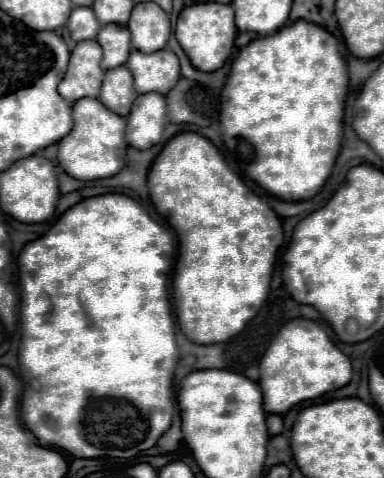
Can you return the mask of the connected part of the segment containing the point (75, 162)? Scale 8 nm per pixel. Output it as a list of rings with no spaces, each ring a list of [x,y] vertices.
[[[98,98],[78,100],[72,106],[72,116],[74,116],[74,128],[70,136],[62,138],[58,144],[58,162],[64,168],[64,172],[84,182],[110,178],[118,174],[126,154],[126,140],[124,140],[126,118],[110,112]]]

